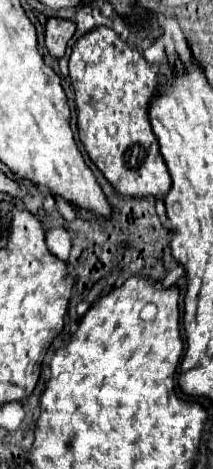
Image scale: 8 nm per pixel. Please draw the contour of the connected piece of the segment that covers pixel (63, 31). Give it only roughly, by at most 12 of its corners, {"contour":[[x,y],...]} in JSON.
{"contour":[[49,18],[45,46],[53,58],[65,54],[75,20]]}

